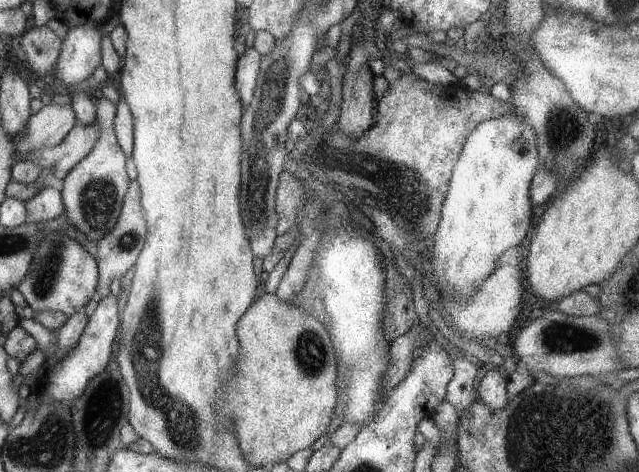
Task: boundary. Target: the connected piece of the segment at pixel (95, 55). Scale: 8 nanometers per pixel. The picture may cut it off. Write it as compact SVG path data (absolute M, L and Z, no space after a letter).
M69 26L61 40L55 60L53 77L73 85L89 77L100 61L100 33L98 27Z

